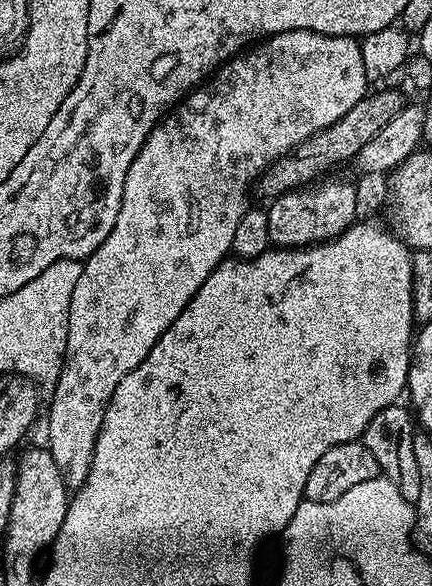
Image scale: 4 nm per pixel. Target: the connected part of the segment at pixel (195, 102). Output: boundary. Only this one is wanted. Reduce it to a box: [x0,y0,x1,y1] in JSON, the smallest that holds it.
[45,30,369,488]

